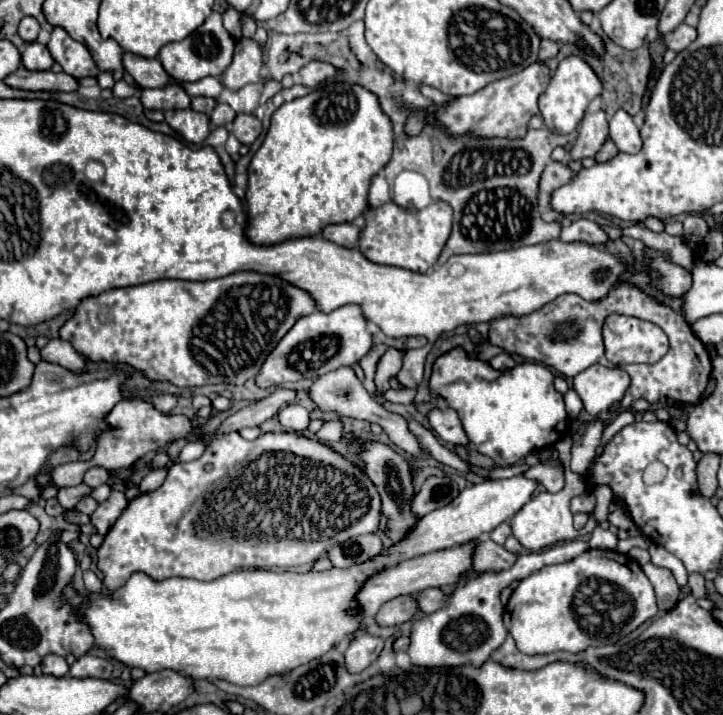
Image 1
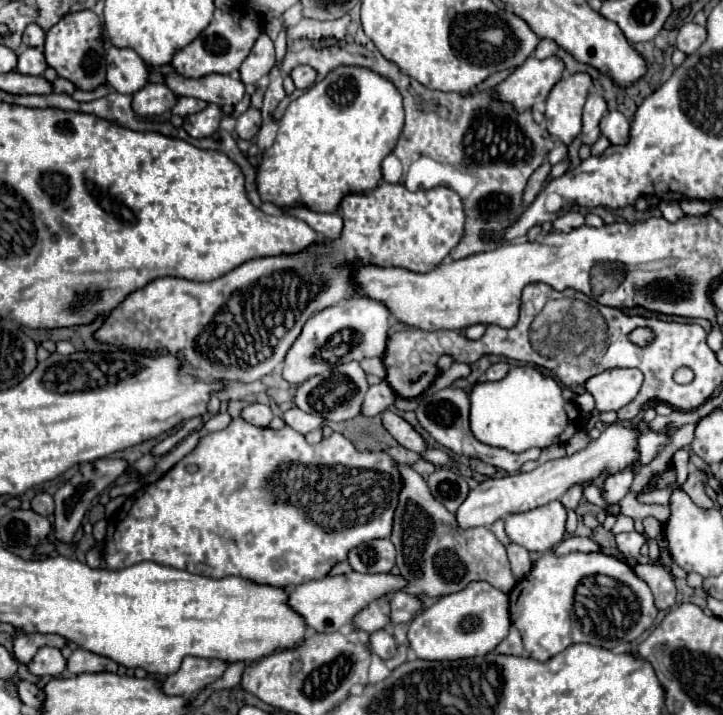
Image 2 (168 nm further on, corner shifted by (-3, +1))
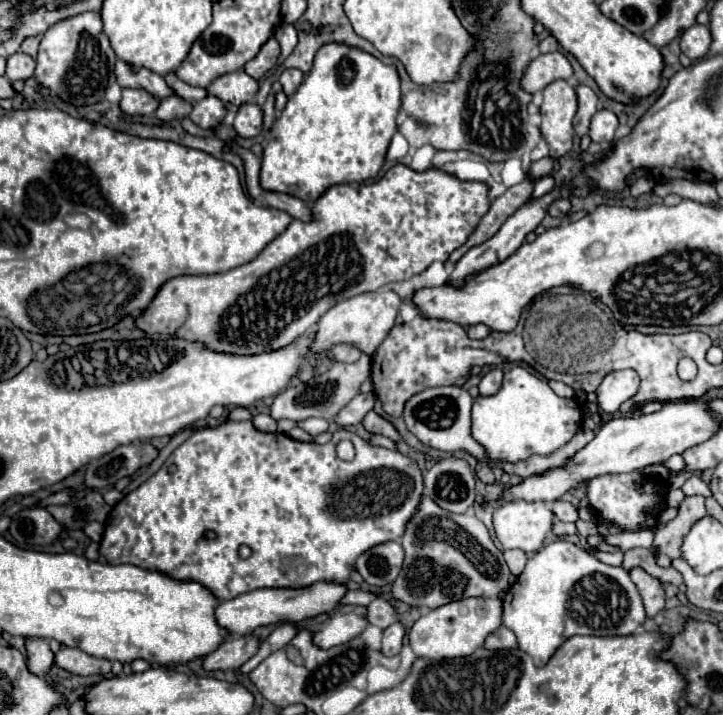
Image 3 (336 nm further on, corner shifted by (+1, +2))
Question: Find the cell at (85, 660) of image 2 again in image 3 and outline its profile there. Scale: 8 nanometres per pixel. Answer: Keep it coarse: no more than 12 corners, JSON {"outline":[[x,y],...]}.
{"outline":[[61,647],[55,665],[75,675],[107,675],[111,661]]}

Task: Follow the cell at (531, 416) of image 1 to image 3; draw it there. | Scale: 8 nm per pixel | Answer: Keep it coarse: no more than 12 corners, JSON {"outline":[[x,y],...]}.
{"outline":[[509,369],[477,397],[473,437],[495,461],[551,455],[581,407]]}

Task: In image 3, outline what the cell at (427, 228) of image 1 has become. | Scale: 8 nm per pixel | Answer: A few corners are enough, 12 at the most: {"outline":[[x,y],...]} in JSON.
{"outline":[[397,163],[137,325],[247,355],[467,241],[487,183]]}

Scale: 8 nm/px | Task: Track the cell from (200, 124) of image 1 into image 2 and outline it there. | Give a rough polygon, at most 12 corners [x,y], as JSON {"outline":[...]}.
{"outline":[[209,104],[185,116],[183,128],[193,138],[207,138],[219,128],[223,112]]}

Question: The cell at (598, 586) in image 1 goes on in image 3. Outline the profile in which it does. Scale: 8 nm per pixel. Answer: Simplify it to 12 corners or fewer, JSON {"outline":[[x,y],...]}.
{"outline":[[569,541],[533,553],[503,625],[543,667],[573,635],[631,635],[639,593]]}

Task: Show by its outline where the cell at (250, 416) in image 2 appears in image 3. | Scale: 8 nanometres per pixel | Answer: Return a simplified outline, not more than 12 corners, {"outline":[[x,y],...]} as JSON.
{"outline":[[255,415],[253,425],[259,431],[275,433],[277,423],[271,415]]}

